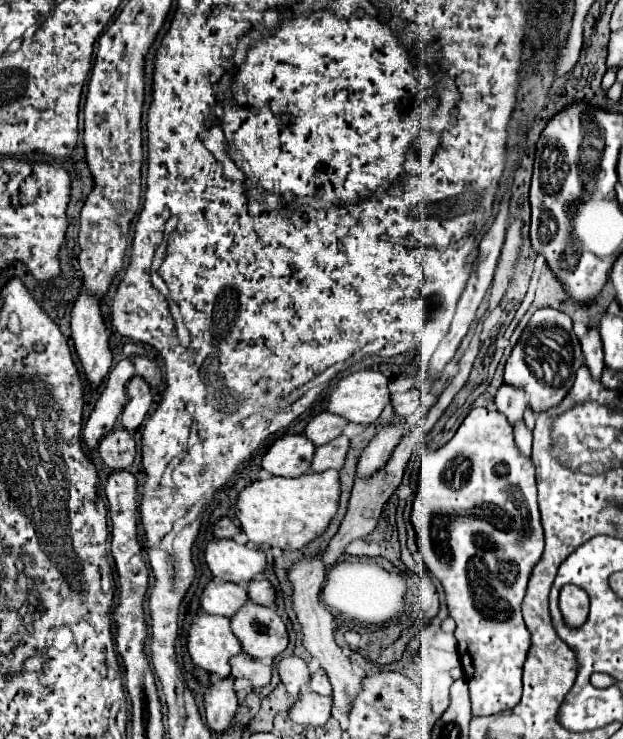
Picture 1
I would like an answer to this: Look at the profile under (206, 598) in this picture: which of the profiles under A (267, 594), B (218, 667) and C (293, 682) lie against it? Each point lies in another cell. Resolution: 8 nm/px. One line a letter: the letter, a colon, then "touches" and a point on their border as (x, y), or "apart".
A: touches (246, 592)
B: touches (215, 614)
C: apart

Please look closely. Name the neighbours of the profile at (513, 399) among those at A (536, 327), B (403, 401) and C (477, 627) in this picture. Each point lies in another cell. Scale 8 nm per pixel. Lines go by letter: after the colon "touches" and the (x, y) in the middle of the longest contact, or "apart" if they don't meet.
A: touches (519, 386)
B: apart
C: touches (505, 416)

